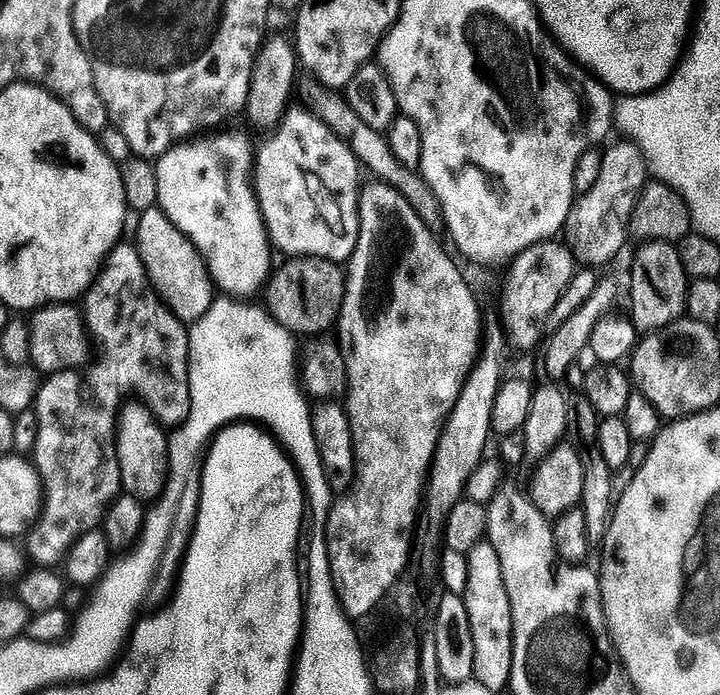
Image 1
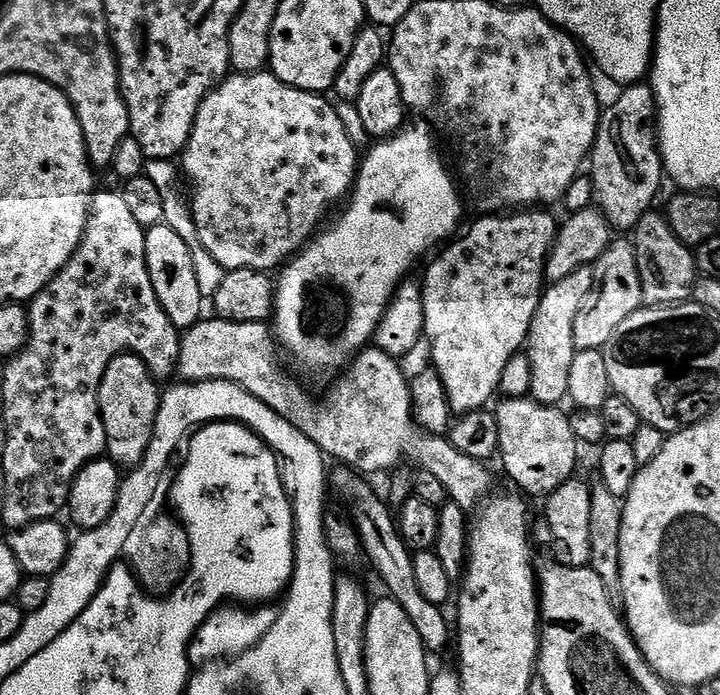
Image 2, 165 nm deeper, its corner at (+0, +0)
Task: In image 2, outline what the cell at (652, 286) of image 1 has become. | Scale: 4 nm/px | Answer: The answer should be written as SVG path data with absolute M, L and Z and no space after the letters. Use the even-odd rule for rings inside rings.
M649 210L636 224L634 245L637 270L641 278L643 303L648 306L658 304L682 304L692 295L692 288L698 279L696 257L689 245L683 244L668 224L667 215Z

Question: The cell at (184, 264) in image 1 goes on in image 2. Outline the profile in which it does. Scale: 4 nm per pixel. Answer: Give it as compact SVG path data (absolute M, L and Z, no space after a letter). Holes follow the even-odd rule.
M155 224L145 234L145 256L154 293L158 294L158 302L162 302L162 310L166 310L170 322L178 330L194 327L201 319L200 307L206 304L206 300L199 294L194 258L186 242L168 224Z

